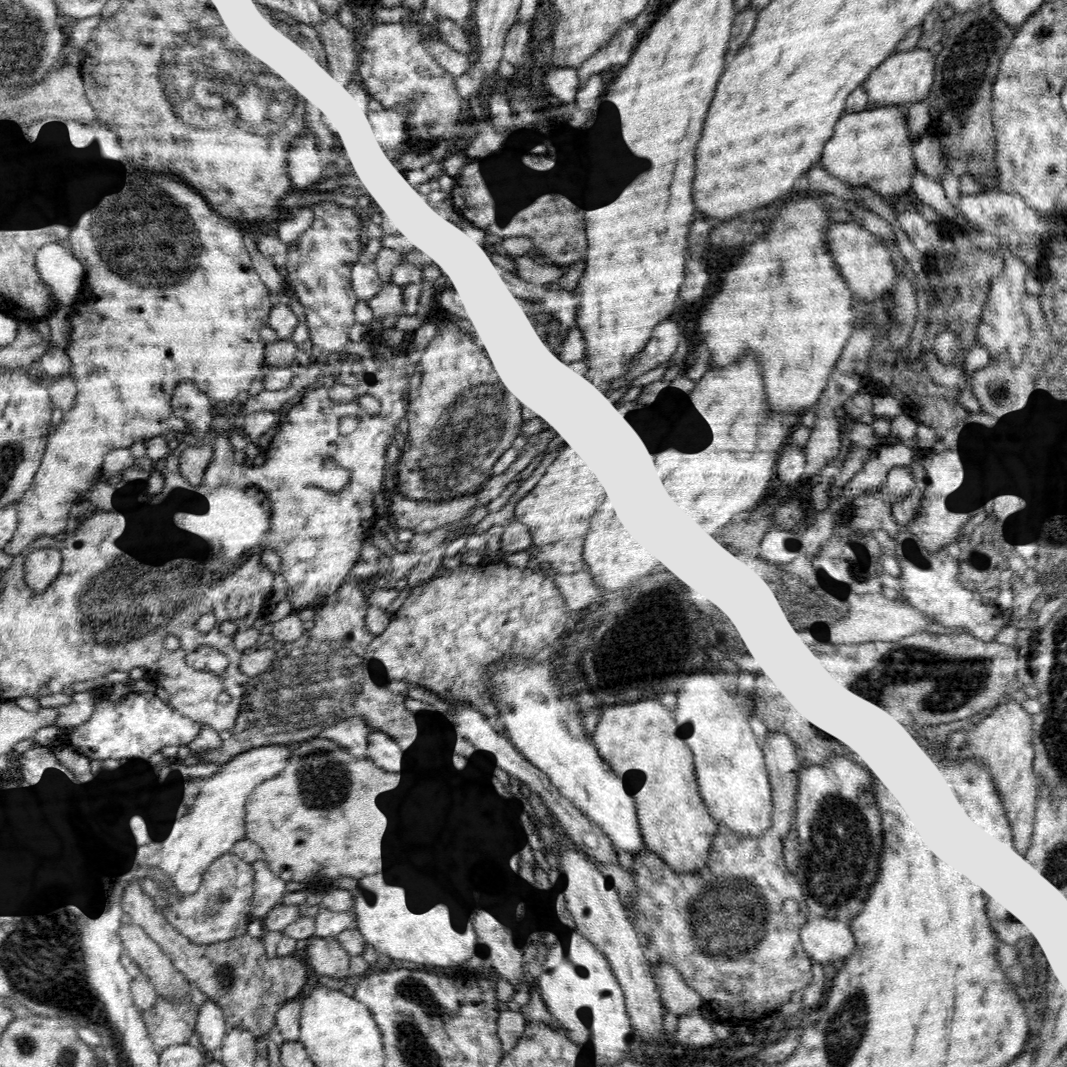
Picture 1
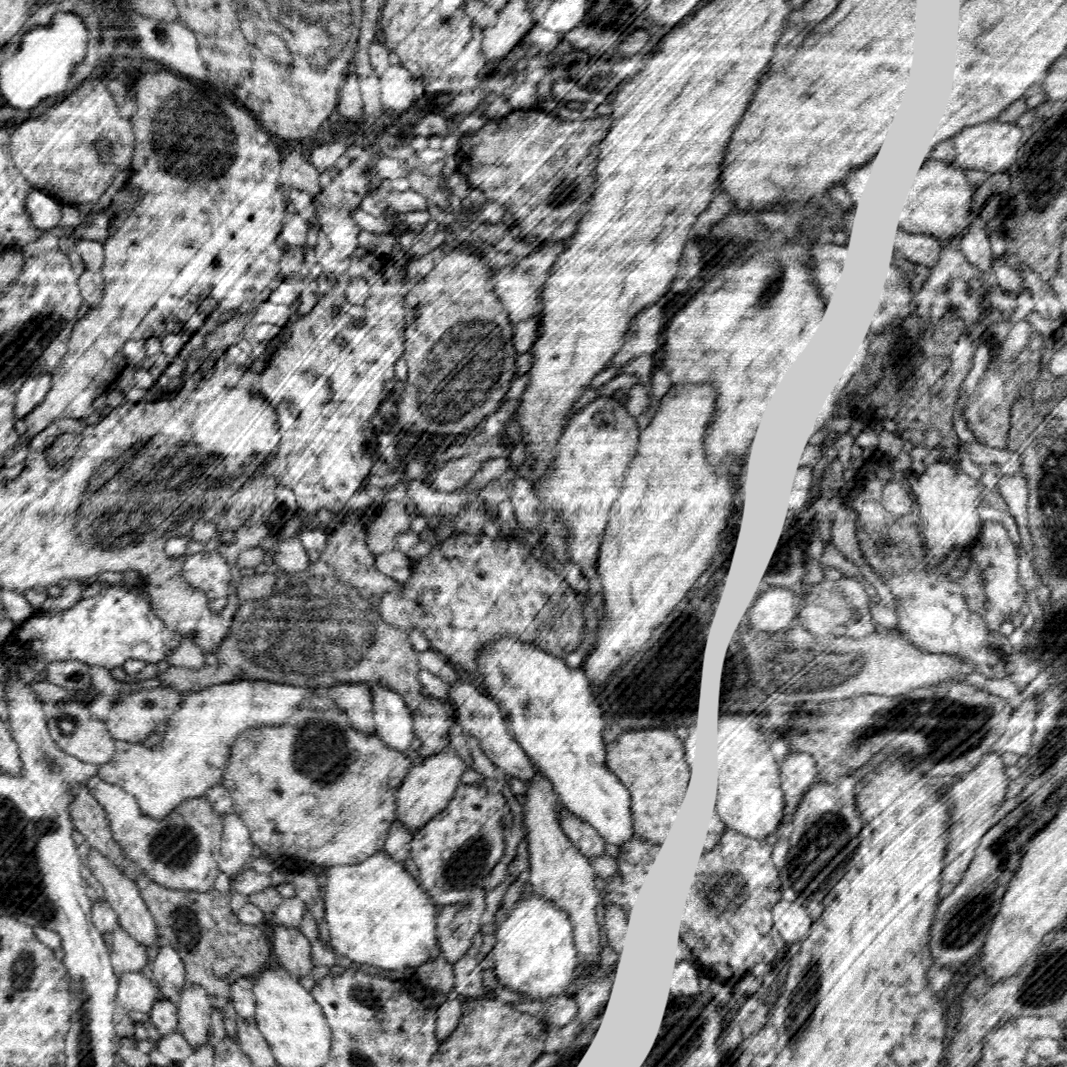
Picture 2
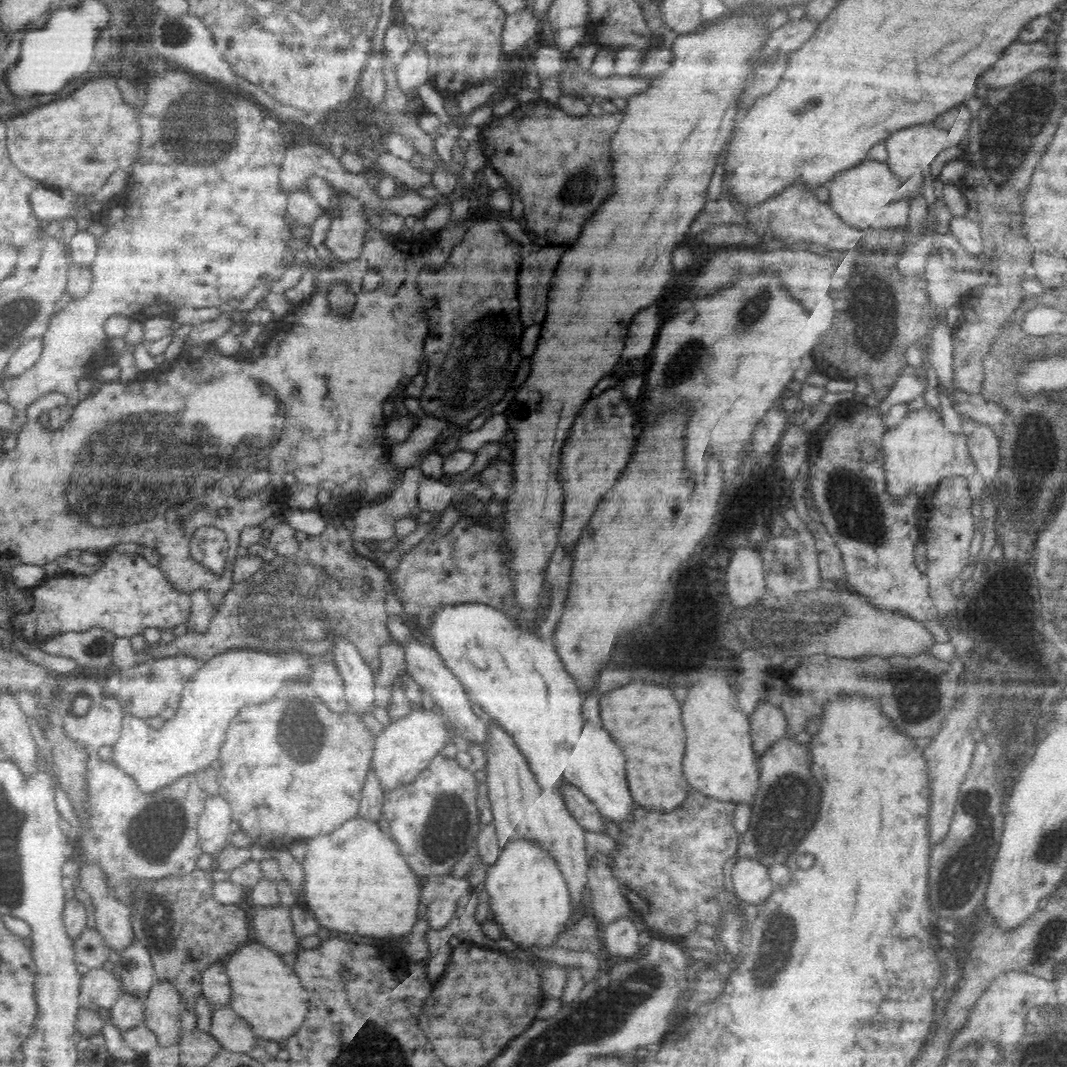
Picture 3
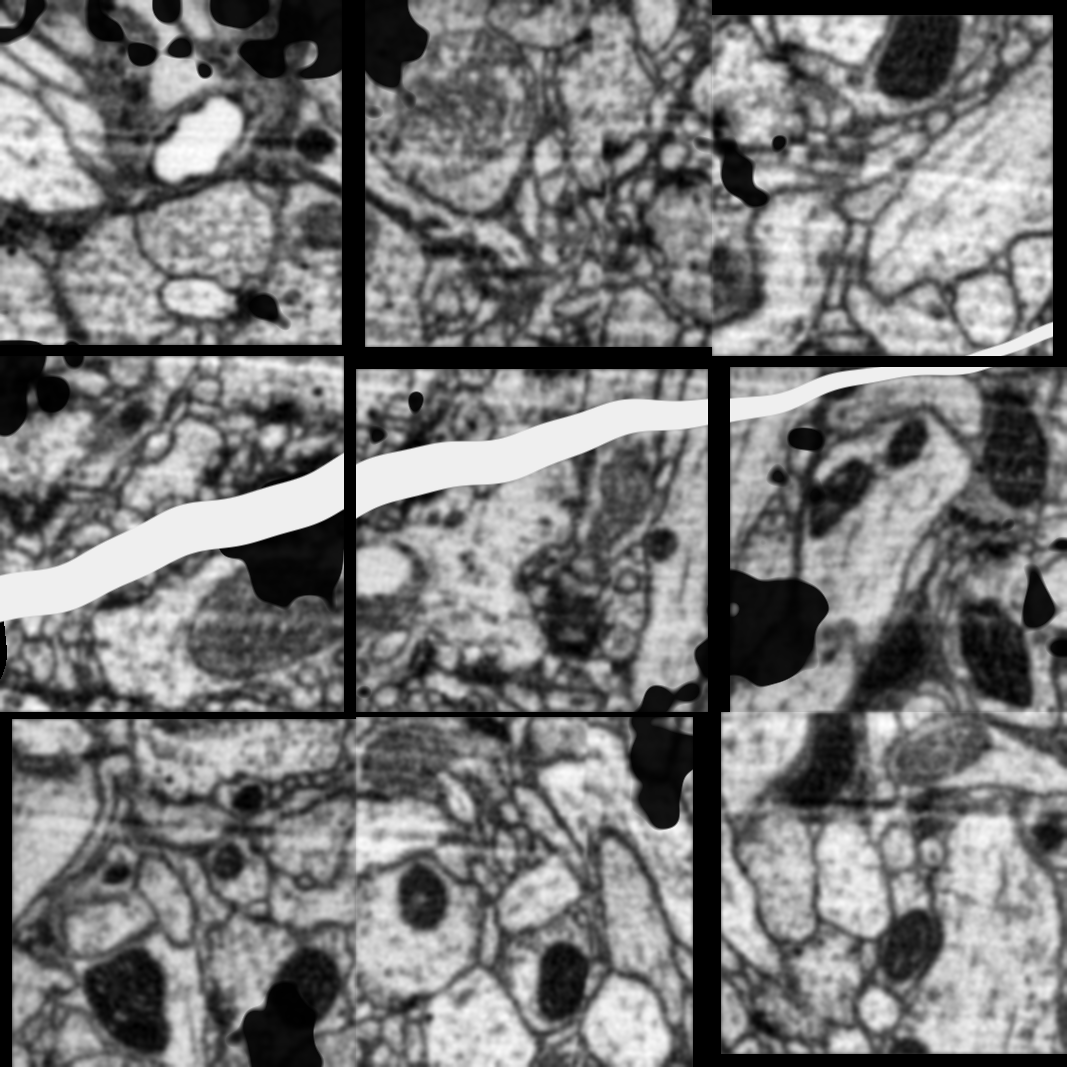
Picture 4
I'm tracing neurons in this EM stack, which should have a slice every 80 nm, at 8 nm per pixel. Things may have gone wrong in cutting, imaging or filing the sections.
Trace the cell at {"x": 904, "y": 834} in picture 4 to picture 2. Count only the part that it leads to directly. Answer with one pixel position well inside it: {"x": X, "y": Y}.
{"x": 723, "y": 906}

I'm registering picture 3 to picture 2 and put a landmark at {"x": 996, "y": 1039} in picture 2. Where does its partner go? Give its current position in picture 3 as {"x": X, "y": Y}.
{"x": 993, "y": 1000}

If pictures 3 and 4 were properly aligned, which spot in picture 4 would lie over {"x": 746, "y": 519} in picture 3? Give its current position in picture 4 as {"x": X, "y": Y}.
{"x": 889, "y": 673}

